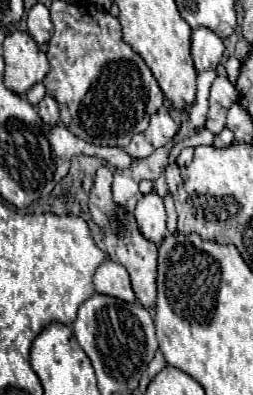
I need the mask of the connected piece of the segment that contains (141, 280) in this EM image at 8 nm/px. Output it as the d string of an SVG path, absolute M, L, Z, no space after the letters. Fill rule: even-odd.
M107 165L99 167L97 175L95 175L95 185L93 185L91 197L89 197L91 217L105 233L105 251L107 251L109 259L123 265L129 271L137 301L145 309L151 311L155 307L155 299L157 299L157 283L155 283L157 281L157 245L147 241L139 233L139 227L137 227L133 213L127 213L123 207L115 205L115 201L111 197L111 181L113 181L113 171Z

